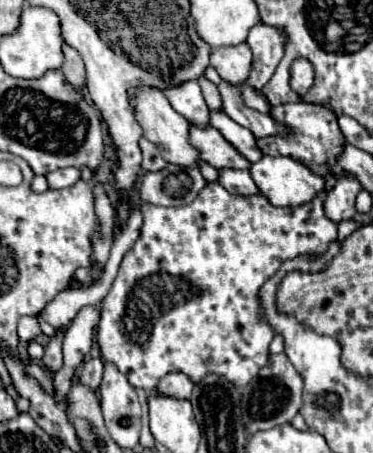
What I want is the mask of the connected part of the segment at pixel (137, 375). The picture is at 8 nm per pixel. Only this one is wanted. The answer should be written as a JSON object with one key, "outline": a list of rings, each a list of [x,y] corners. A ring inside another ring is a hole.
{"outline":[[[210,182],[206,184],[206,188],[202,188],[202,192],[198,194],[198,198],[192,204],[186,206],[178,206],[178,208],[164,208],[164,206],[154,206],[154,204],[142,204],[142,228],[140,228],[140,236],[134,242],[134,246],[124,254],[120,270],[116,280],[112,282],[106,298],[100,302],[100,322],[98,322],[98,344],[100,344],[100,352],[104,356],[104,362],[112,362],[134,388],[144,388],[144,390],[154,390],[158,380],[162,376],[166,376],[172,370],[180,370],[186,372],[192,382],[200,382],[206,374],[220,374],[224,378],[228,378],[234,386],[246,386],[256,374],[258,370],[266,364],[268,360],[268,346],[274,338],[274,330],[270,328],[270,324],[264,320],[264,312],[260,308],[260,288],[262,284],[274,276],[274,272],[280,268],[280,264],[284,260],[292,260],[296,256],[310,256],[310,258],[318,258],[326,252],[328,244],[336,240],[336,230],[338,224],[328,220],[324,214],[324,198],[326,198],[326,190],[318,192],[310,202],[298,206],[298,208],[276,208],[272,206],[262,194],[258,196],[234,196],[230,192],[226,192],[218,182]]]}

